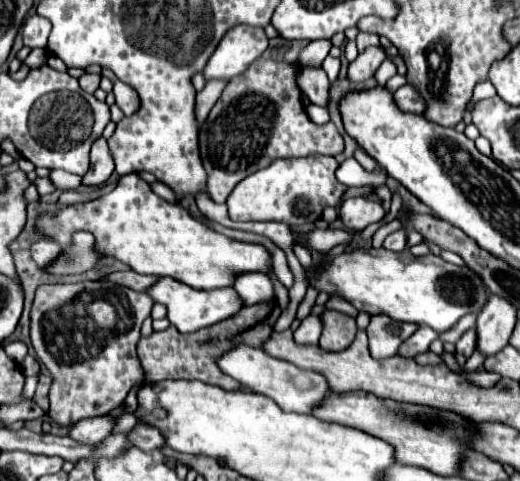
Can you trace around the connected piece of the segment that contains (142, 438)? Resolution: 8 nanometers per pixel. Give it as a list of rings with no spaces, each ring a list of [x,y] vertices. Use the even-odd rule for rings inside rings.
[[[137,424],[131,434],[135,434],[135,446],[143,452],[155,452],[161,446],[165,446],[165,438],[157,428],[151,428],[147,424]]]

